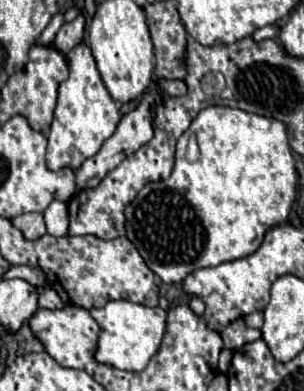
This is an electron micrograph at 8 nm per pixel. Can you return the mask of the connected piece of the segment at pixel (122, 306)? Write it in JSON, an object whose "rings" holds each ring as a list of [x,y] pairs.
{"rings":[[[110,300],[102,308],[90,310],[92,318],[100,326],[98,352],[96,360],[110,364],[118,370],[140,372],[148,366],[150,358],[160,350],[160,344],[166,334],[166,310],[160,306],[150,308],[144,304],[134,304],[130,300]]]}

